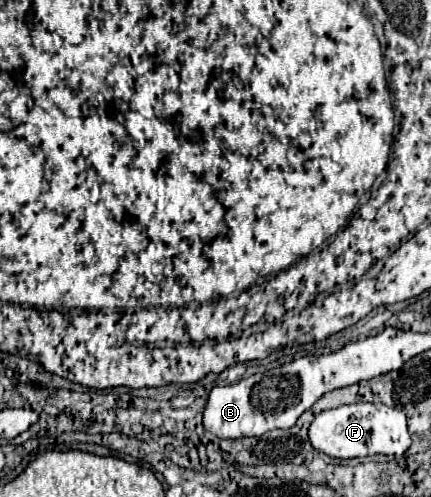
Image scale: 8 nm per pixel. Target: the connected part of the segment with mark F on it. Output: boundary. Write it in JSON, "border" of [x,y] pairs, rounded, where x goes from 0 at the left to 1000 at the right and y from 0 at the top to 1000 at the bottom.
{"border":[[[821,811],[747,827],[729,839],[715,879],[729,903],[780,924],[821,924],[849,915],[914,915],[928,920],[951,899],[951,871],[942,863],[942,835],[886,811]]]}

